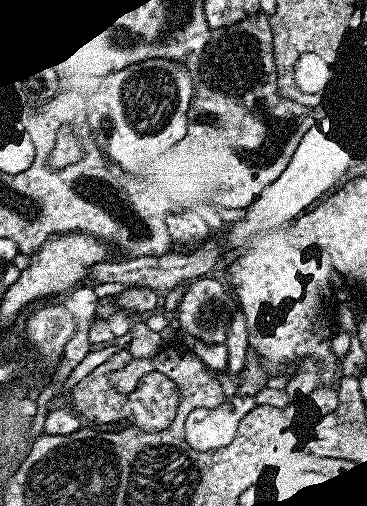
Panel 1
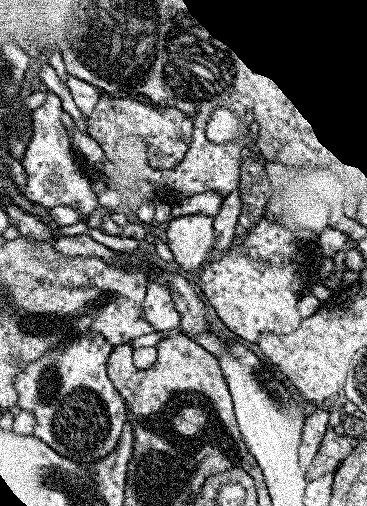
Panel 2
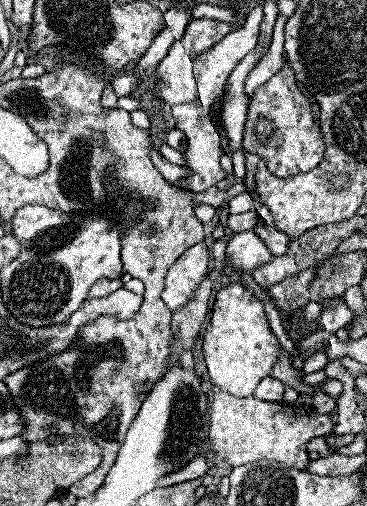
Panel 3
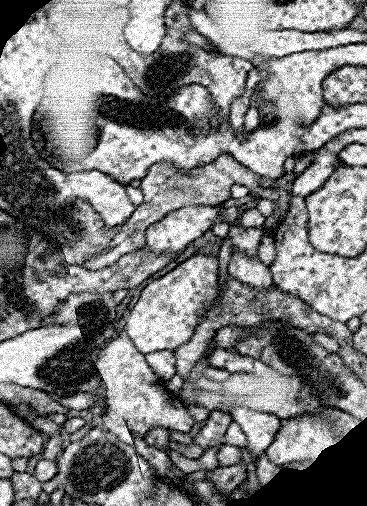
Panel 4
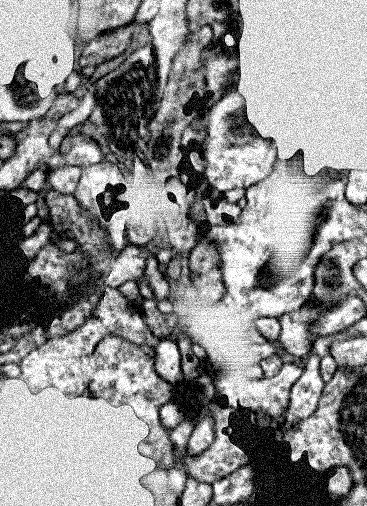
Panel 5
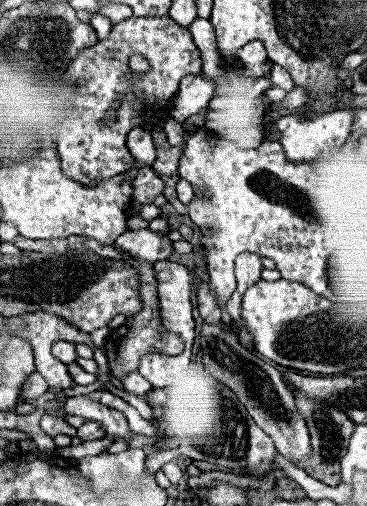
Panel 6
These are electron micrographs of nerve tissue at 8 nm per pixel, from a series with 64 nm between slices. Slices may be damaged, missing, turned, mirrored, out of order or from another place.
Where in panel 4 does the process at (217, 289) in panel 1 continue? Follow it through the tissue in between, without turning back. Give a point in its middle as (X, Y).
(247, 240)

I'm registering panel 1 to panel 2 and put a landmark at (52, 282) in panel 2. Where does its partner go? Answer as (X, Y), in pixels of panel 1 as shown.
(81, 230)

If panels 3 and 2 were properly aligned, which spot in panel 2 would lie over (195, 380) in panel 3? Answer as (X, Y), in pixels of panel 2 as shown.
(250, 358)

